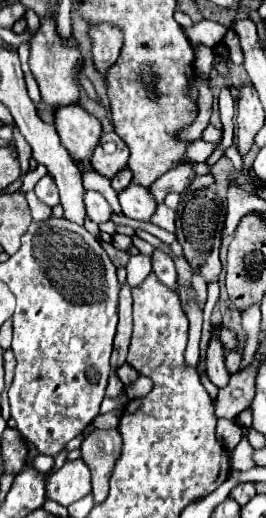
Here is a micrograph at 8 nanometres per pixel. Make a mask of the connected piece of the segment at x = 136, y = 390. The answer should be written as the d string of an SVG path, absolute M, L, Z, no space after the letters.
M142 375L142 377L138 377L138 379L136 379L136 383L134 383L134 385L126 387L126 395L128 395L130 399L136 399L136 397L144 397L144 395L148 395L148 393L152 391L152 387L154 387L152 379Z

